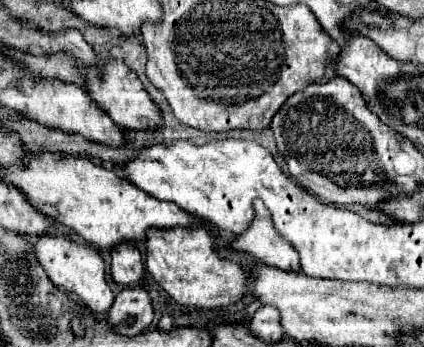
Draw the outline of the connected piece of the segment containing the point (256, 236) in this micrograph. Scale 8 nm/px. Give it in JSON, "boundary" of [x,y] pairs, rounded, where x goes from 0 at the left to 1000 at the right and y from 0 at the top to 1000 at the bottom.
{"boundary":[[[616,576],[601,582],[601,605],[606,605],[606,634],[587,651],[578,674],[568,674],[545,697],[550,720],[583,726],[606,755],[620,755],[630,767],[710,784],[696,715],[653,680],[639,646],[639,622]]]}

